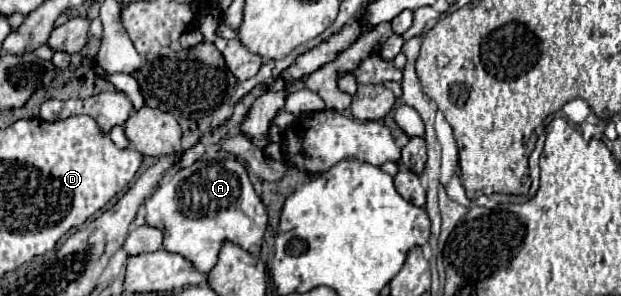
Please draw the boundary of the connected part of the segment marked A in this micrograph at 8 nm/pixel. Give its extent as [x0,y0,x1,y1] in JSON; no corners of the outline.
[145,160,267,274]

